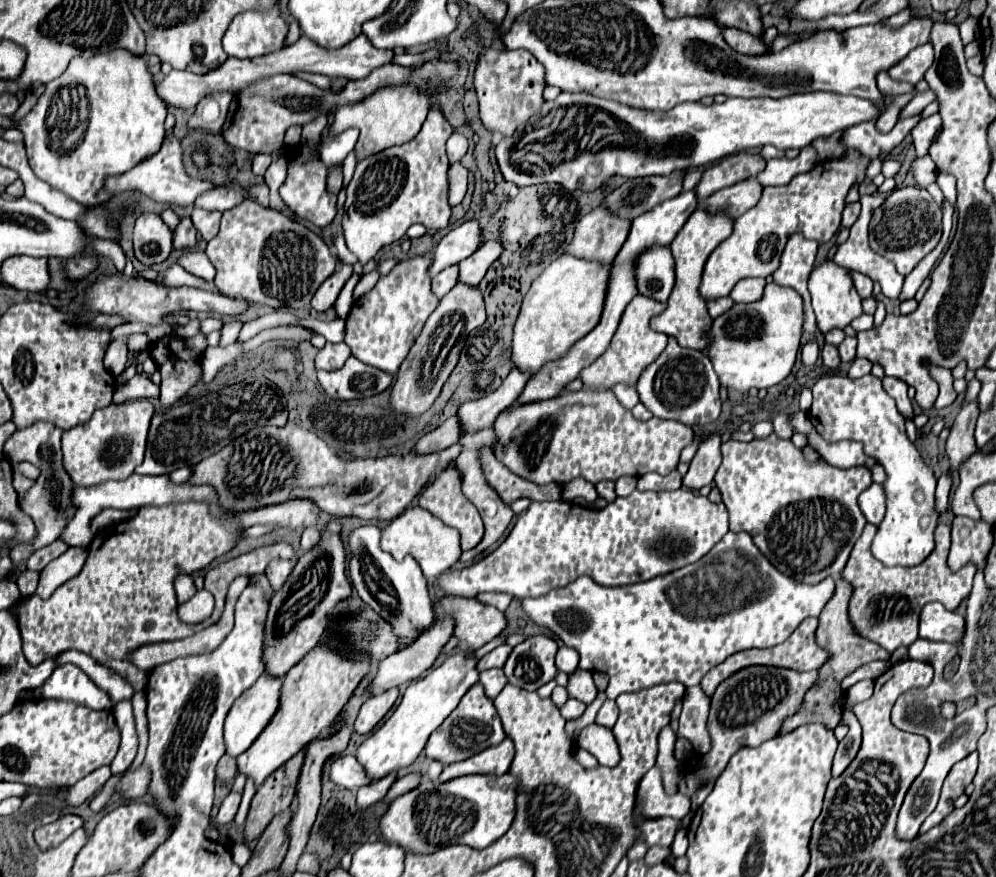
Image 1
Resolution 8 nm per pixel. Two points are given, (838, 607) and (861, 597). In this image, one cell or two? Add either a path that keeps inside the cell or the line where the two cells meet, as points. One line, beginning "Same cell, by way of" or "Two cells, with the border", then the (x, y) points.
Two cells, with the border (841, 576), (853, 589), (848, 605), (848, 617), (855, 630), (857, 630), (857, 634), (891, 652)

